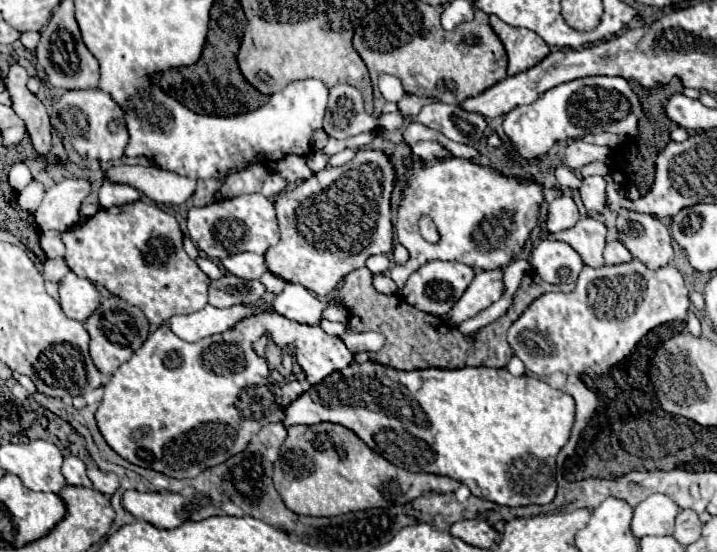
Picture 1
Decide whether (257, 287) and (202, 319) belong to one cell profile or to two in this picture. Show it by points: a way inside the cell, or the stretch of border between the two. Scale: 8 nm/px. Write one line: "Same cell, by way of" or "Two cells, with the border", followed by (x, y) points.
Two cells, with the border (208, 303), (211, 304), (211, 306), (220, 309), (230, 308), (231, 306), (237, 304), (255, 305)

